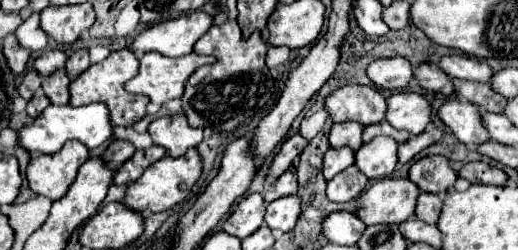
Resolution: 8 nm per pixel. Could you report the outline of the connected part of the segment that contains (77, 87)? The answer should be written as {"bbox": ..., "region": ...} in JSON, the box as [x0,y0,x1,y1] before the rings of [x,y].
{"bbox":[70,48,150,122],"region":[[[130,48],[110,52],[110,56],[104,62],[92,64],[74,82],[70,82],[70,104],[72,106],[86,106],[86,104],[92,104],[92,102],[104,102],[104,104],[110,106],[112,118],[124,118],[124,112],[132,110],[134,112],[134,122],[142,120],[146,116],[146,104],[150,102],[150,98],[146,98],[144,94],[128,96],[124,92],[124,84],[132,76],[138,74],[138,68],[140,68],[140,62],[138,62],[138,58],[134,56],[134,52]]]}

